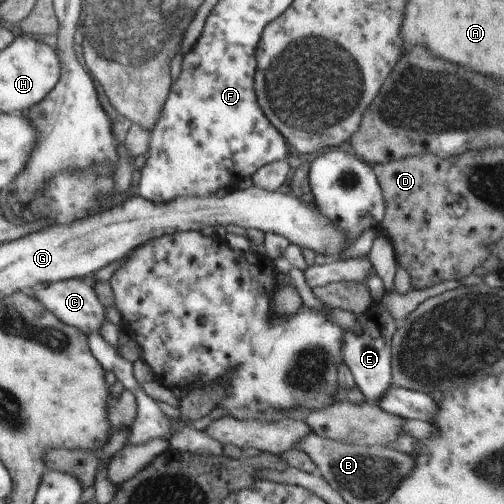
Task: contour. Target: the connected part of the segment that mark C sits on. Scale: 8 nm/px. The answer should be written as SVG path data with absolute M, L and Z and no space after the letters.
M69 278L54 283L47 283L47 286L35 286L29 291L32 298L35 298L39 304L43 304L43 308L47 312L54 313L56 317L71 328L79 330L83 336L87 336L90 332L99 332L99 326L103 322L107 322L101 302L97 300L93 286L81 278Z

